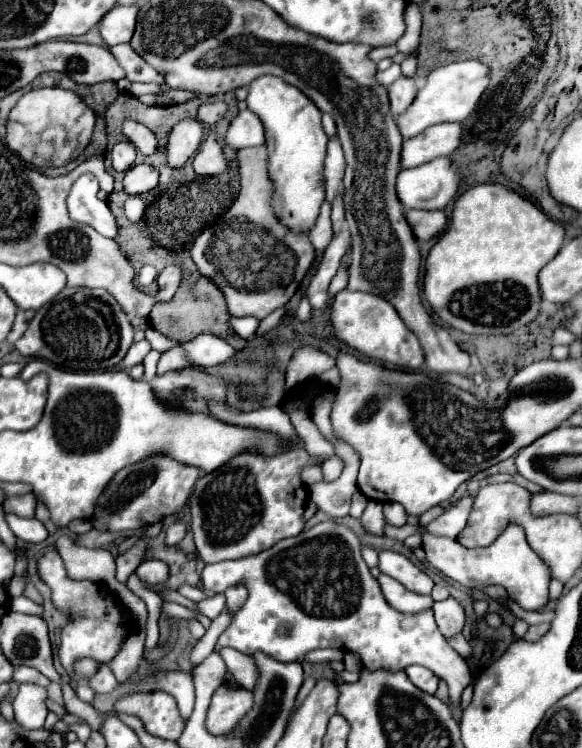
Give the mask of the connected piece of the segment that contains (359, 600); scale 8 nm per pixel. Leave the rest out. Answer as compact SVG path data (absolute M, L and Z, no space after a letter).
M324 521L308 531L302 531L296 537L276 543L260 555L248 555L236 561L220 561L214 565L206 565L201 573L201 582L208 591L224 593L228 587L236 583L248 587L248 601L238 613L238 617L242 619L232 619L230 627L220 635L215 651L222 647L232 647L246 655L254 651L264 651L266 655L278 661L298 661L314 649L348 647L342 651L358 653L362 657L364 667L368 669L384 667L388 671L398 671L414 663L428 667L448 683L450 703L460 705L462 689L472 681L468 663L446 643L444 635L440 635L434 621L434 613L430 609L422 611L420 615L406 615L388 607L378 581L370 575L370 569L362 559L360 549L362 547L358 537L348 527L334 521Z

